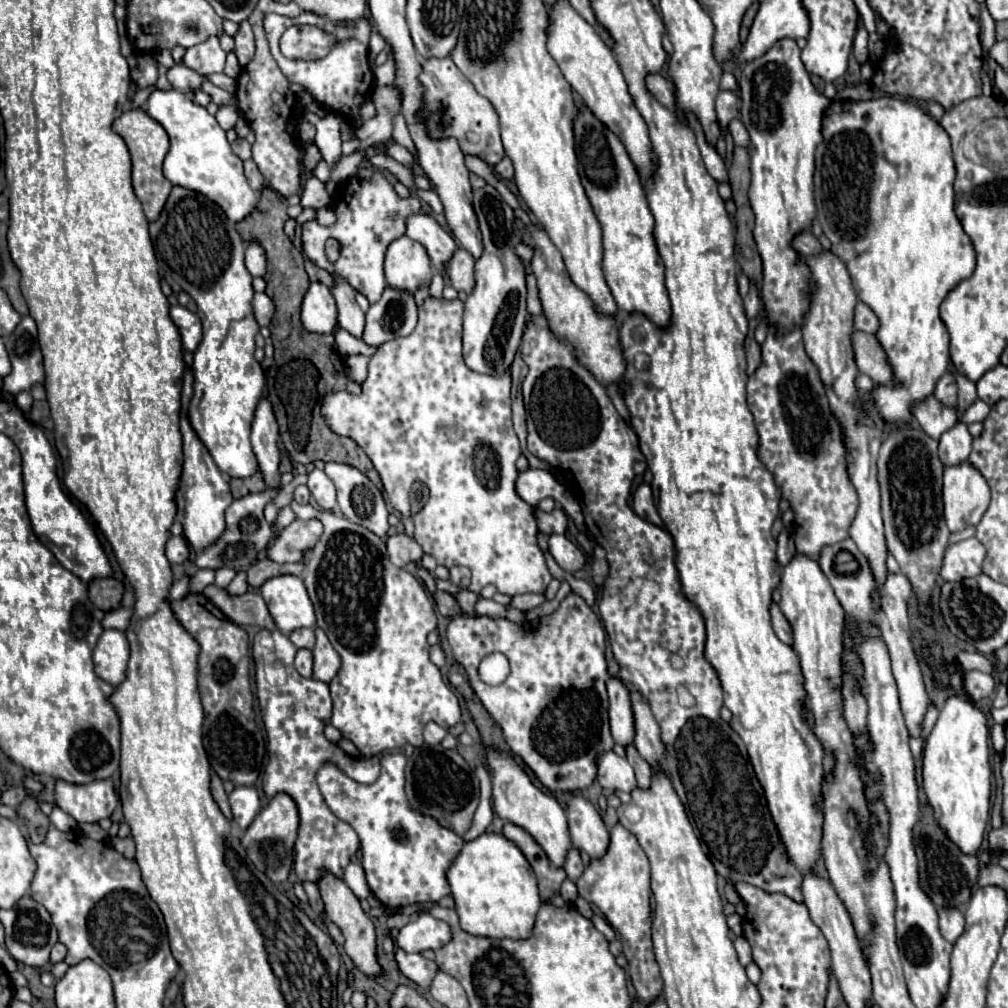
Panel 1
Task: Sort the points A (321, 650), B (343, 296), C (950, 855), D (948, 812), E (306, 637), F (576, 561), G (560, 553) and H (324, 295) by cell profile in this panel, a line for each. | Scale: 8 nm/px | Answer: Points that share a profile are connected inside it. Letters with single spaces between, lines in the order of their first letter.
A
B
C
D
E
F G
H

